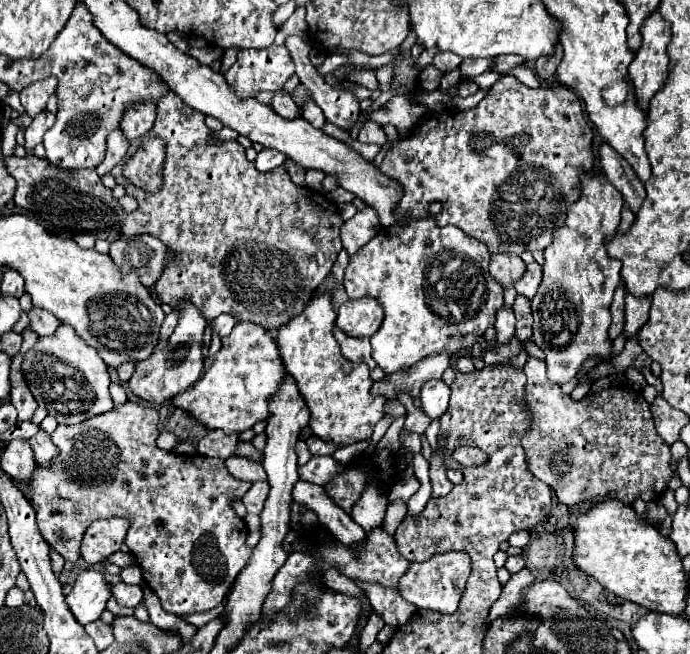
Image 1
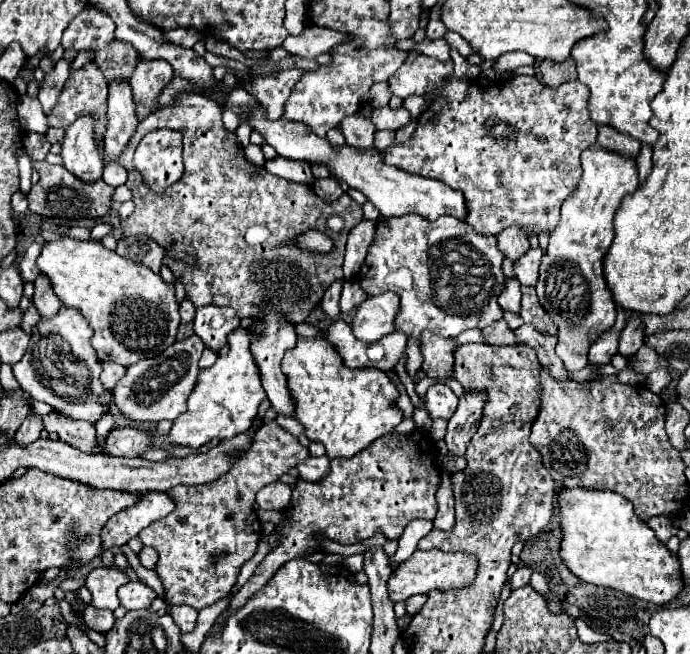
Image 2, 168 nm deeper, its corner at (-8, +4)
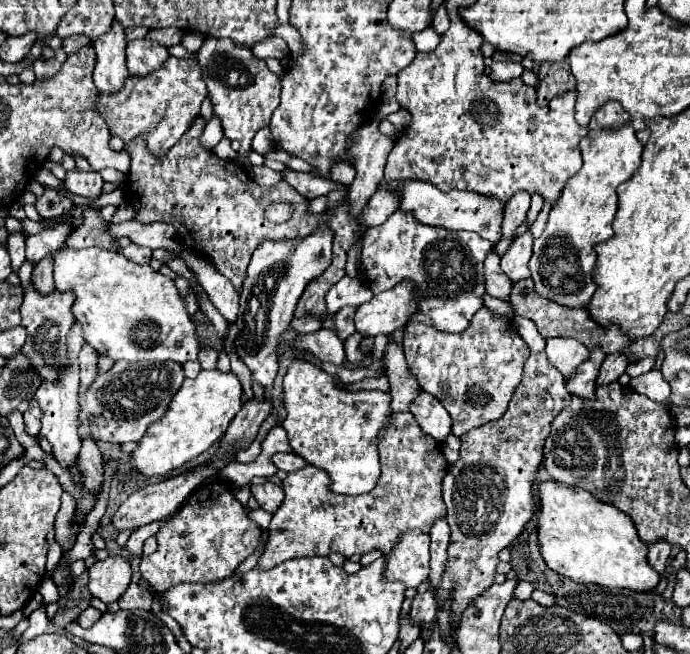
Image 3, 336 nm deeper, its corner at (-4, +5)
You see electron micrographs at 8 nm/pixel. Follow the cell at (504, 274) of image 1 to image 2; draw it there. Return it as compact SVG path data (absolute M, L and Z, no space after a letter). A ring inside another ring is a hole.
M505 228L497 236L497 246L499 246L499 250L503 252L505 258L517 262L529 250L529 240L527 240L527 236L521 230Z

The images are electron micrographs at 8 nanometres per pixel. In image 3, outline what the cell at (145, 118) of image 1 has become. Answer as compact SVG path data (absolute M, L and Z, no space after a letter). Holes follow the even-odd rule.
M135 39L127 45L127 69L131 75L149 75L169 57L167 49L157 41Z

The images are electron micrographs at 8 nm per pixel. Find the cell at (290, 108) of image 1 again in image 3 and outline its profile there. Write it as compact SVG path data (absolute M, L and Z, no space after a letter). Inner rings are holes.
M205 37L201 49L195 53L195 61L201 67L203 81L207 85L207 97L213 105L213 113L219 117L227 139L237 139L241 149L237 151L243 167L251 167L247 155L251 153L251 141L255 133L269 125L273 111L279 105L281 79L273 75L263 59L257 59L249 47L235 45L231 39Z

